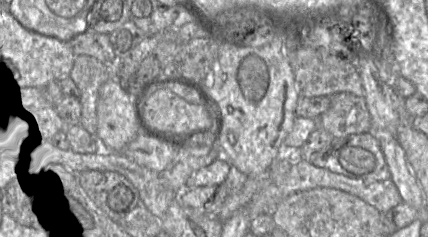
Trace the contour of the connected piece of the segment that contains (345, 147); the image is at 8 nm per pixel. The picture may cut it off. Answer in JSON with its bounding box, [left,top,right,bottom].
[310,126,390,182]

